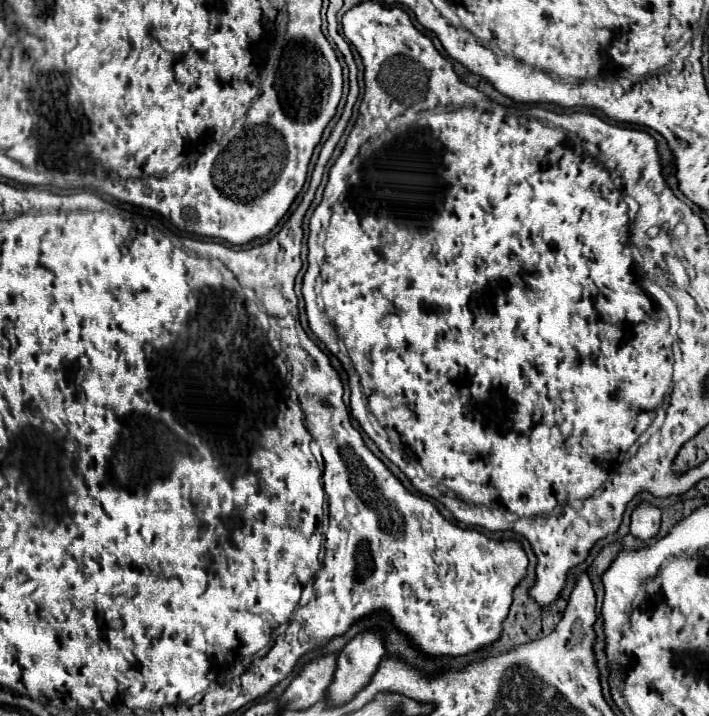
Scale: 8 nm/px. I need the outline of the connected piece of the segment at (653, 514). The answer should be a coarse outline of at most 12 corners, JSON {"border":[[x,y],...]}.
{"border":[[640,503],[632,513],[632,535],[656,537],[662,511]]}

